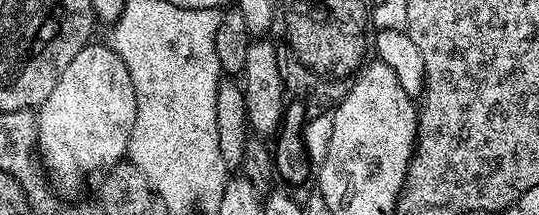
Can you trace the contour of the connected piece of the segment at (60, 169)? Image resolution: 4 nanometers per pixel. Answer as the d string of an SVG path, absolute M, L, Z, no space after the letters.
M109 44L85 45L76 55L76 59L72 59L72 63L64 67L56 87L52 87L52 95L48 95L48 99L44 99L44 103L36 109L38 126L36 149L51 186L63 198L70 197L73 193L81 191L89 173L118 164L127 156L135 123L136 91L132 87L132 75L128 75L124 59L120 59L120 55L116 55L116 51L110 48Z

